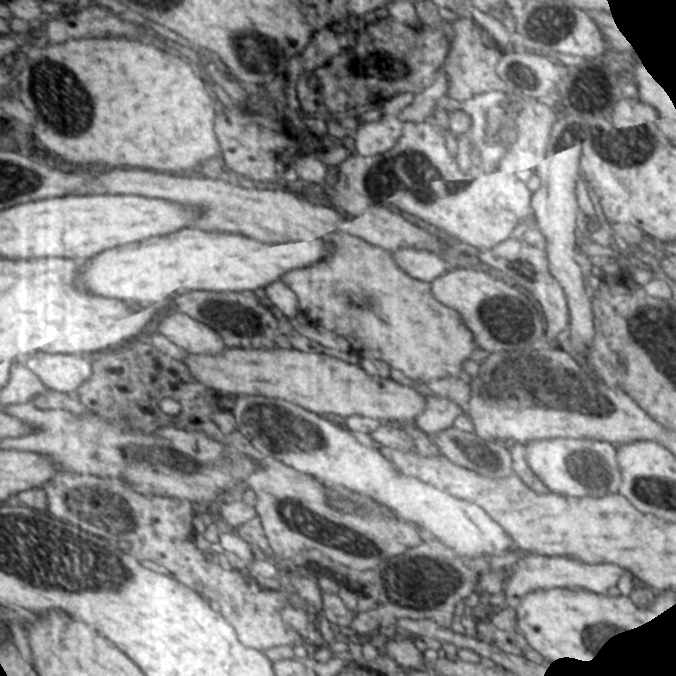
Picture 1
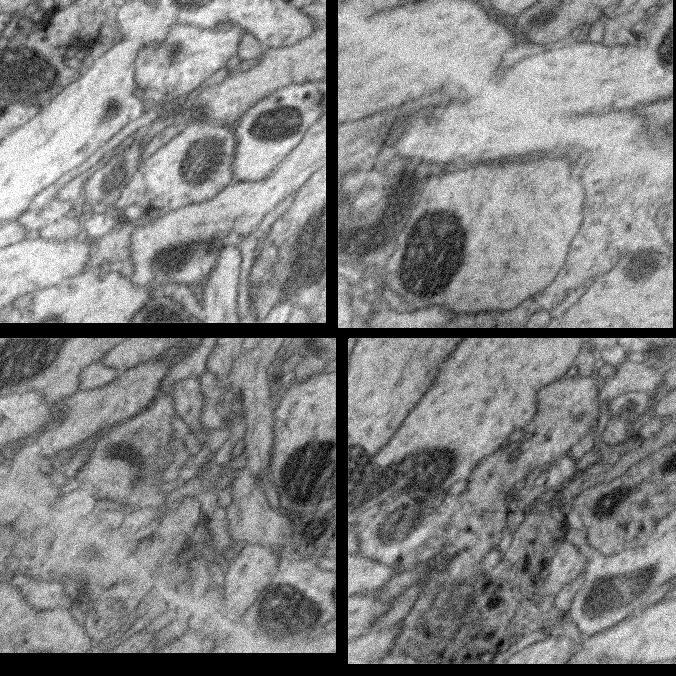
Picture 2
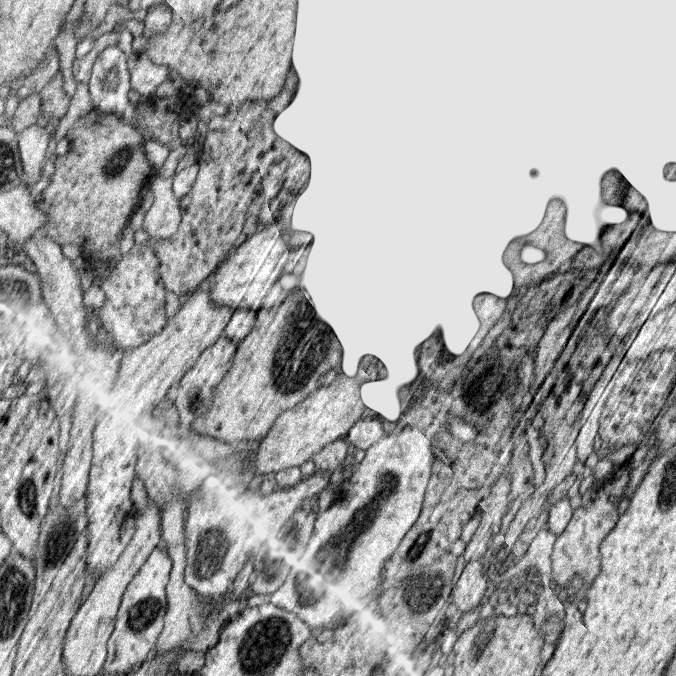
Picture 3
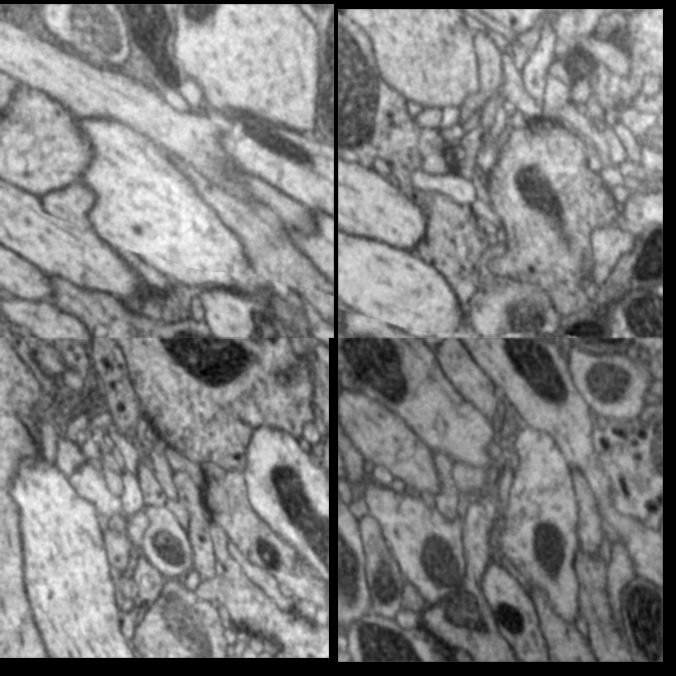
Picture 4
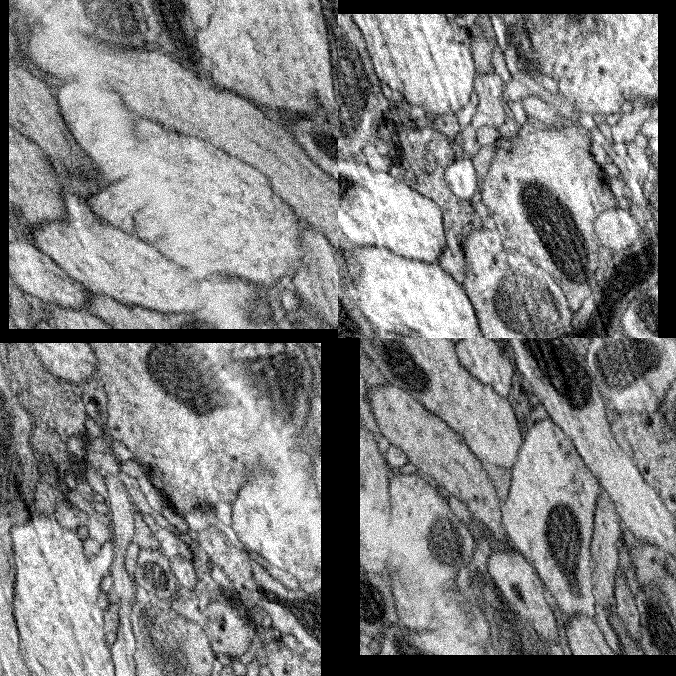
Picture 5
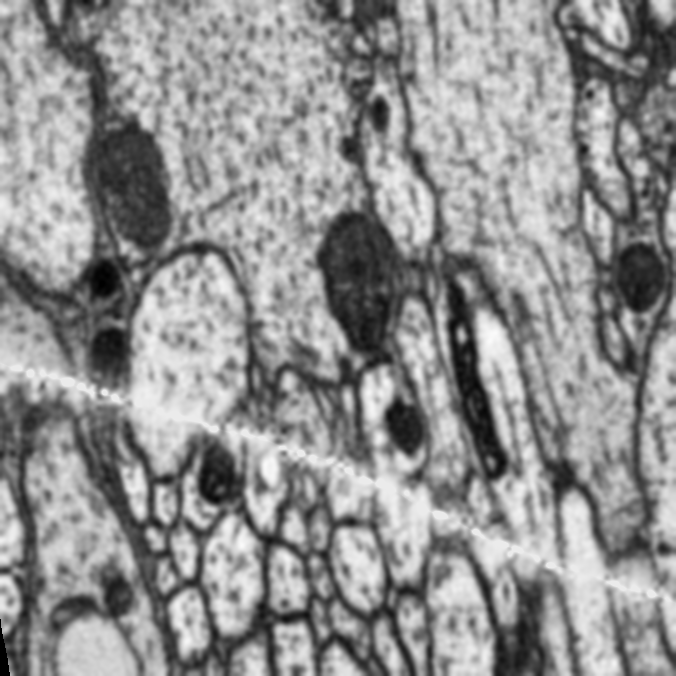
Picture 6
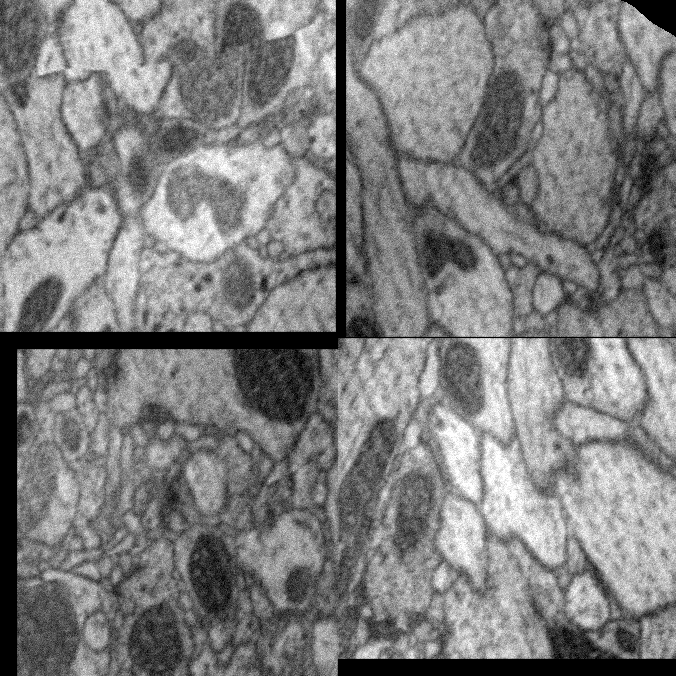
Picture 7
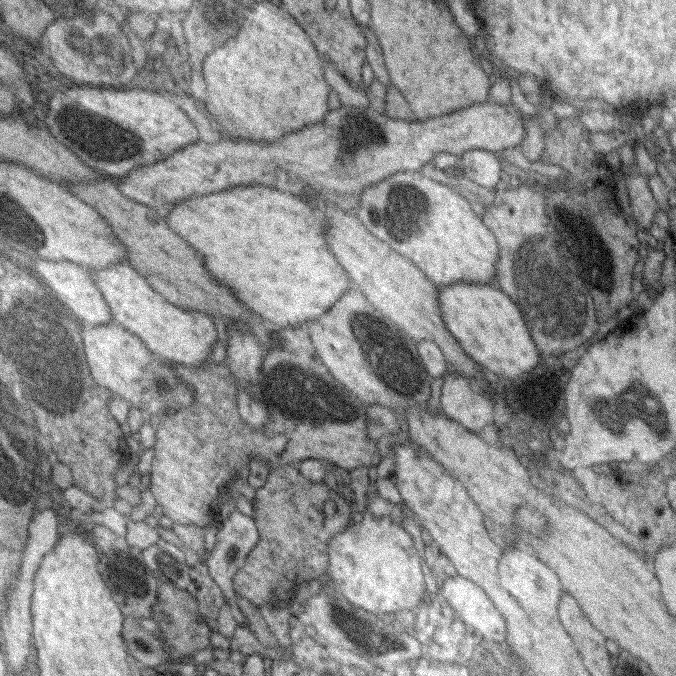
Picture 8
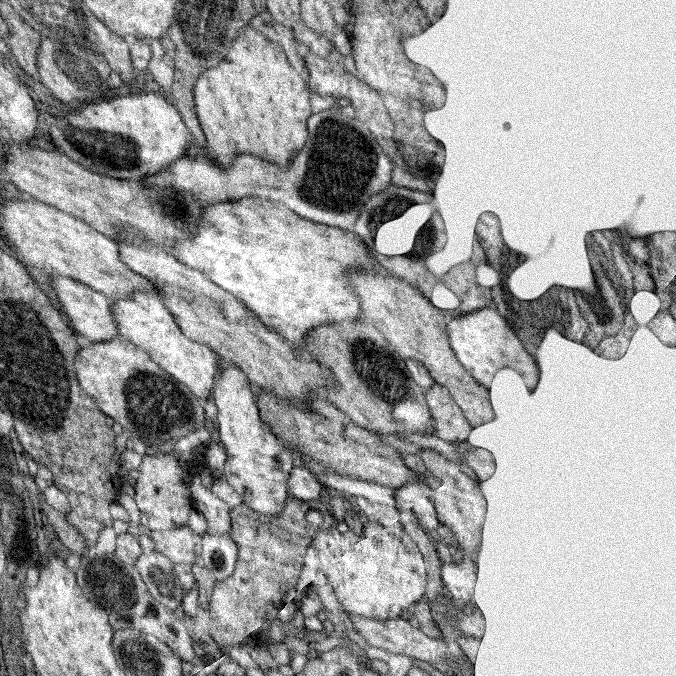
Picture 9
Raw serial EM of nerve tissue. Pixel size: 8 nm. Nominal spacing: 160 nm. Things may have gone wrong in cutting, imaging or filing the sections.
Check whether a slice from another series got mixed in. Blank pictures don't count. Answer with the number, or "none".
6

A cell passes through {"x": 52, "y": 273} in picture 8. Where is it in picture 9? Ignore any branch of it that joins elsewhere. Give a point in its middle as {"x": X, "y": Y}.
{"x": 91, "y": 314}

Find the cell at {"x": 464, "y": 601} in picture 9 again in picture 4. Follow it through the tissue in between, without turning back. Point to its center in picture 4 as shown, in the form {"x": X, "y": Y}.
{"x": 515, "y": 612}

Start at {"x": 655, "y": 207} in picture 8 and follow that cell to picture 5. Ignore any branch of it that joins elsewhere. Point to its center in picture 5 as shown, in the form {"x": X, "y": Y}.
{"x": 617, "y": 229}

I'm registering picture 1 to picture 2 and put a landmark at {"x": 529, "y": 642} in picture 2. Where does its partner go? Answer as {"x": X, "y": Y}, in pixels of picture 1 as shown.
{"x": 209, "y": 370}

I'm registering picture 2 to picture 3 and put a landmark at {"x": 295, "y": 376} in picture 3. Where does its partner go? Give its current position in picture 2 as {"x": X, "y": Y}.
{"x": 58, "y": 310}

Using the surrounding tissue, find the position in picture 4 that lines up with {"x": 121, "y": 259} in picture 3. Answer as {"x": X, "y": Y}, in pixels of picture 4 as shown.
{"x": 526, "y": 272}

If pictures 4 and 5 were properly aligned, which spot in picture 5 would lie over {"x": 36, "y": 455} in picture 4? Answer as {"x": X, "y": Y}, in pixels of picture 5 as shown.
{"x": 22, "y": 485}

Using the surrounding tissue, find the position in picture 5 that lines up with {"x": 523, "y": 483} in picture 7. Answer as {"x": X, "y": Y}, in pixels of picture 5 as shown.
{"x": 135, "y": 272}

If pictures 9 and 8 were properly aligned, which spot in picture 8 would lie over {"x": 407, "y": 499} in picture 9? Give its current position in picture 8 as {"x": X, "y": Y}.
{"x": 419, "y": 488}

